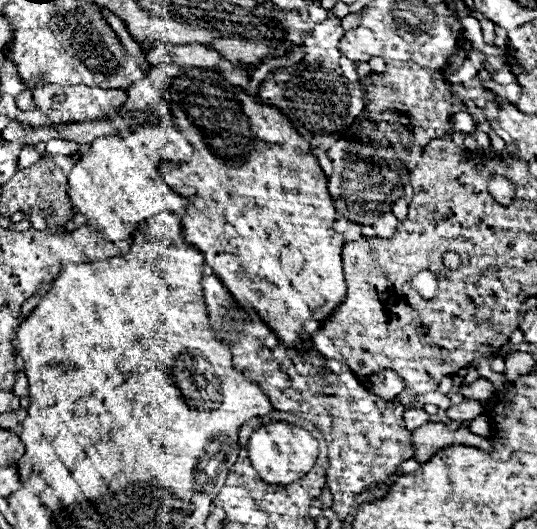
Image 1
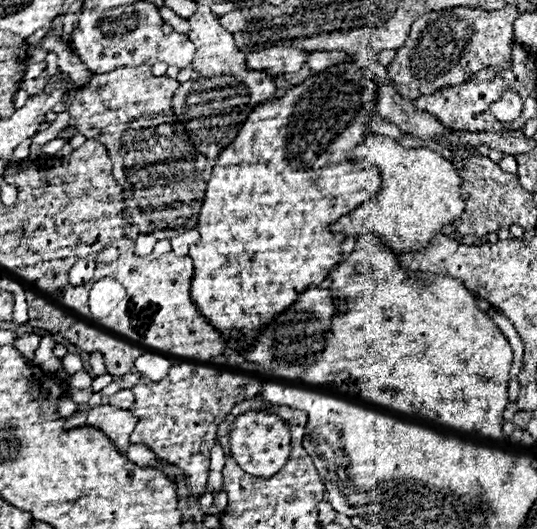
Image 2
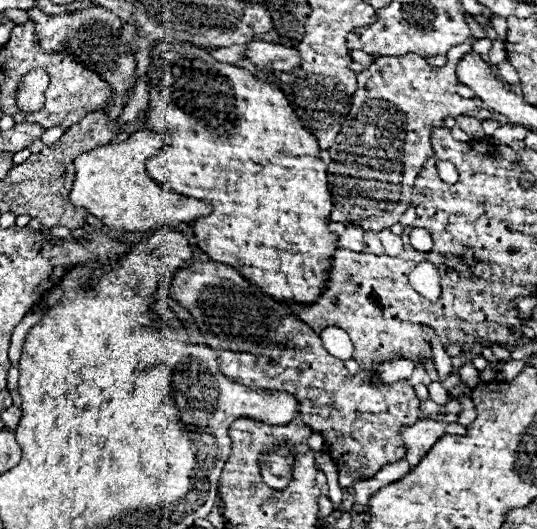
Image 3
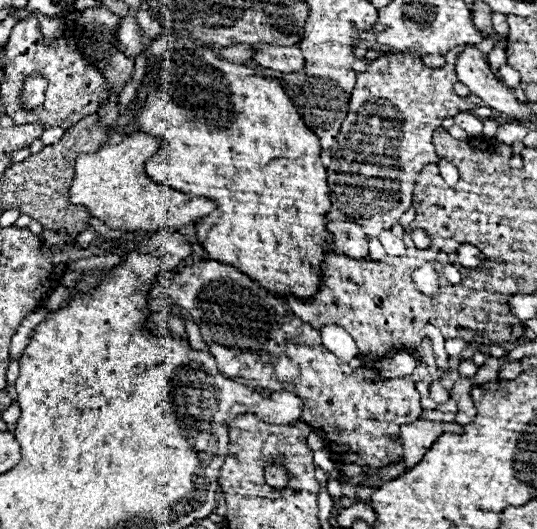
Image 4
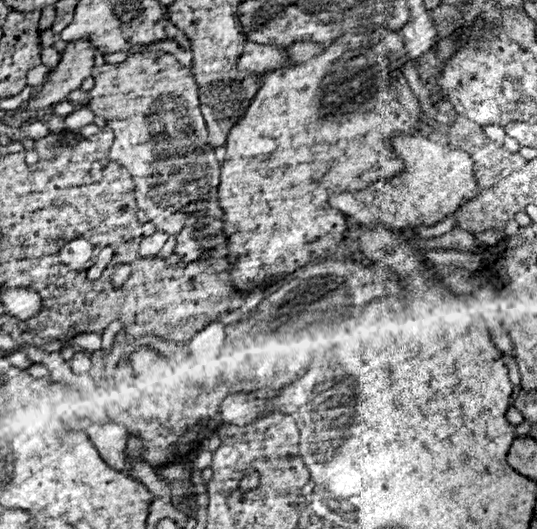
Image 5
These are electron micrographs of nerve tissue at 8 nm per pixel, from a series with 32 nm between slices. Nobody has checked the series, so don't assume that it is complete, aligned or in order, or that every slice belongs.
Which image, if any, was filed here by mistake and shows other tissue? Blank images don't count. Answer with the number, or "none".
none

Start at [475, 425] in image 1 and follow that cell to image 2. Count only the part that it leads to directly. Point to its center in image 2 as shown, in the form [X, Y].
[65, 409]

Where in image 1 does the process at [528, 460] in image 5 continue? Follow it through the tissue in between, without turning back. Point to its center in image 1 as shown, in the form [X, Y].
[4, 447]

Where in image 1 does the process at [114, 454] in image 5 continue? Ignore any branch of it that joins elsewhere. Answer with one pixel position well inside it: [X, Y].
[427, 440]

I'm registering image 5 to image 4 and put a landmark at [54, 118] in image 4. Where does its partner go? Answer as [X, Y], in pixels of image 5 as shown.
[492, 115]

